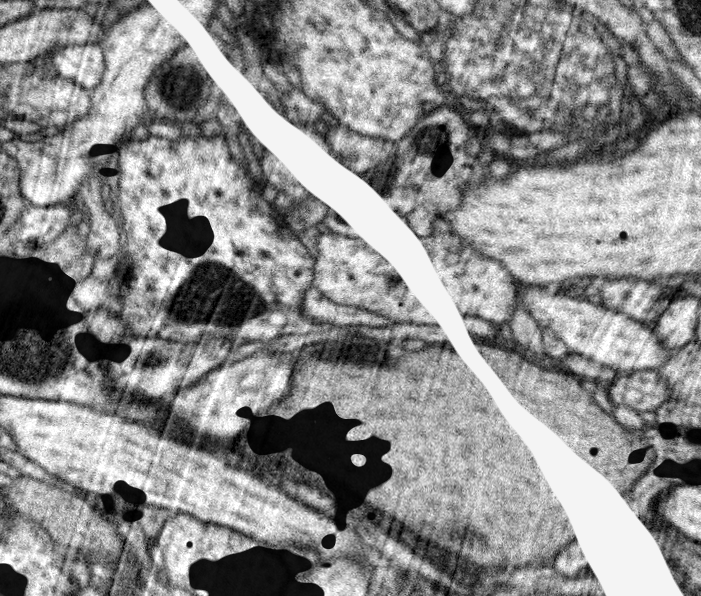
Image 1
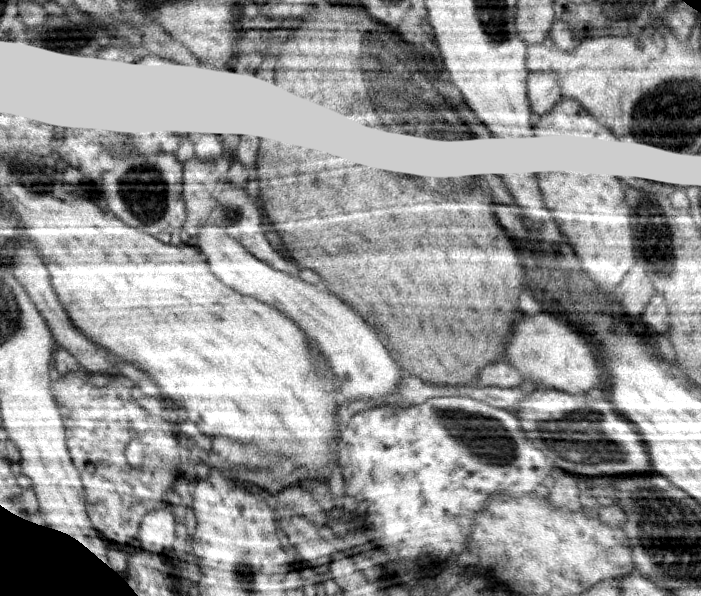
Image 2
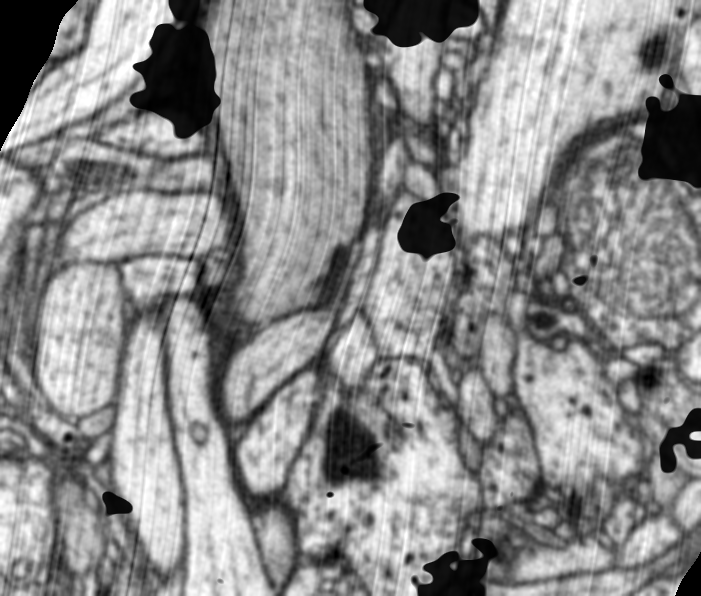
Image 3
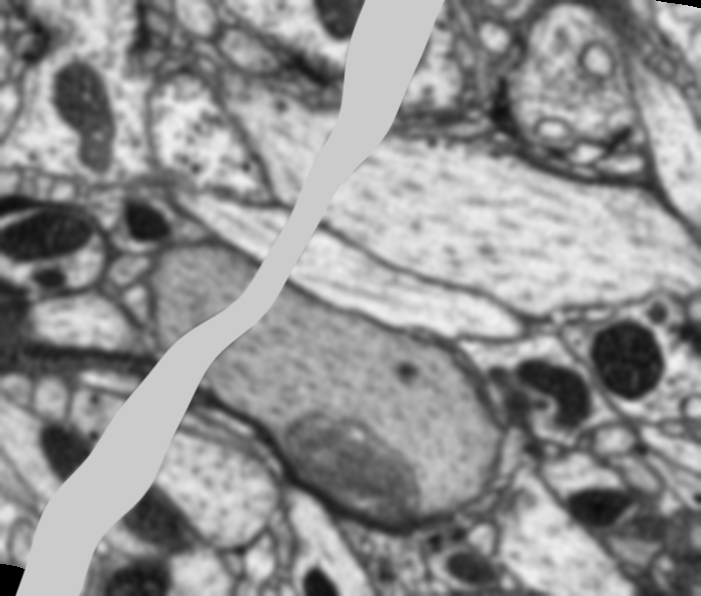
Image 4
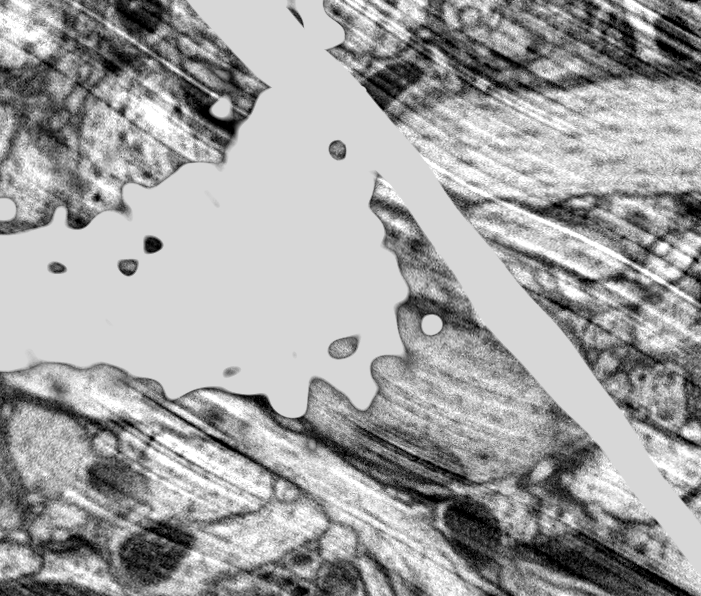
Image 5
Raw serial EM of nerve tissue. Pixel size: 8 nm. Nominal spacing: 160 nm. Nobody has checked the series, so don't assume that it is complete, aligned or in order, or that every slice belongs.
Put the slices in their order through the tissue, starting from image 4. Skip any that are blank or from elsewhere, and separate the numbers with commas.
4, 2, 5, 1, 3

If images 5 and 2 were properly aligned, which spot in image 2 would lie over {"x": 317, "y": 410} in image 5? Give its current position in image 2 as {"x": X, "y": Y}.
{"x": 459, "y": 199}

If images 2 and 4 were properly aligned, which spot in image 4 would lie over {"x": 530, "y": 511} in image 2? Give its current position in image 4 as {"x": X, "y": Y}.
{"x": 94, "y": 148}

